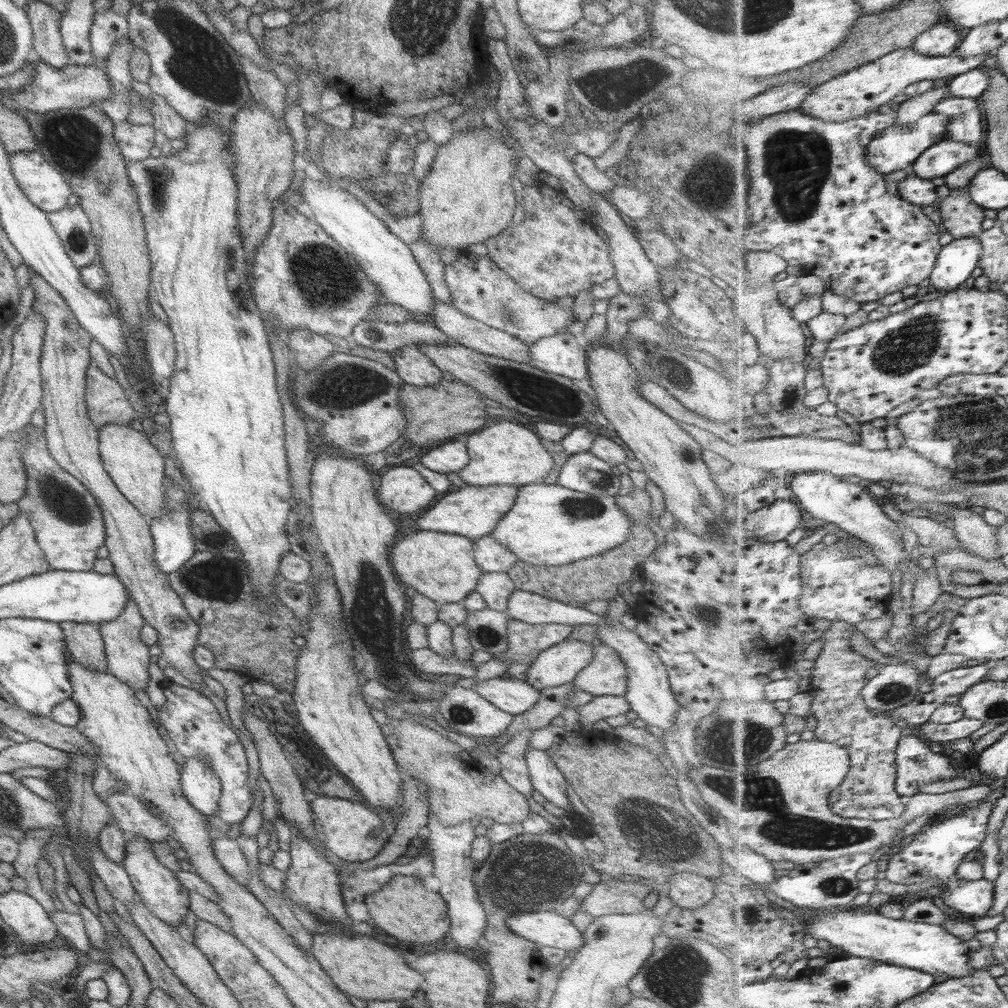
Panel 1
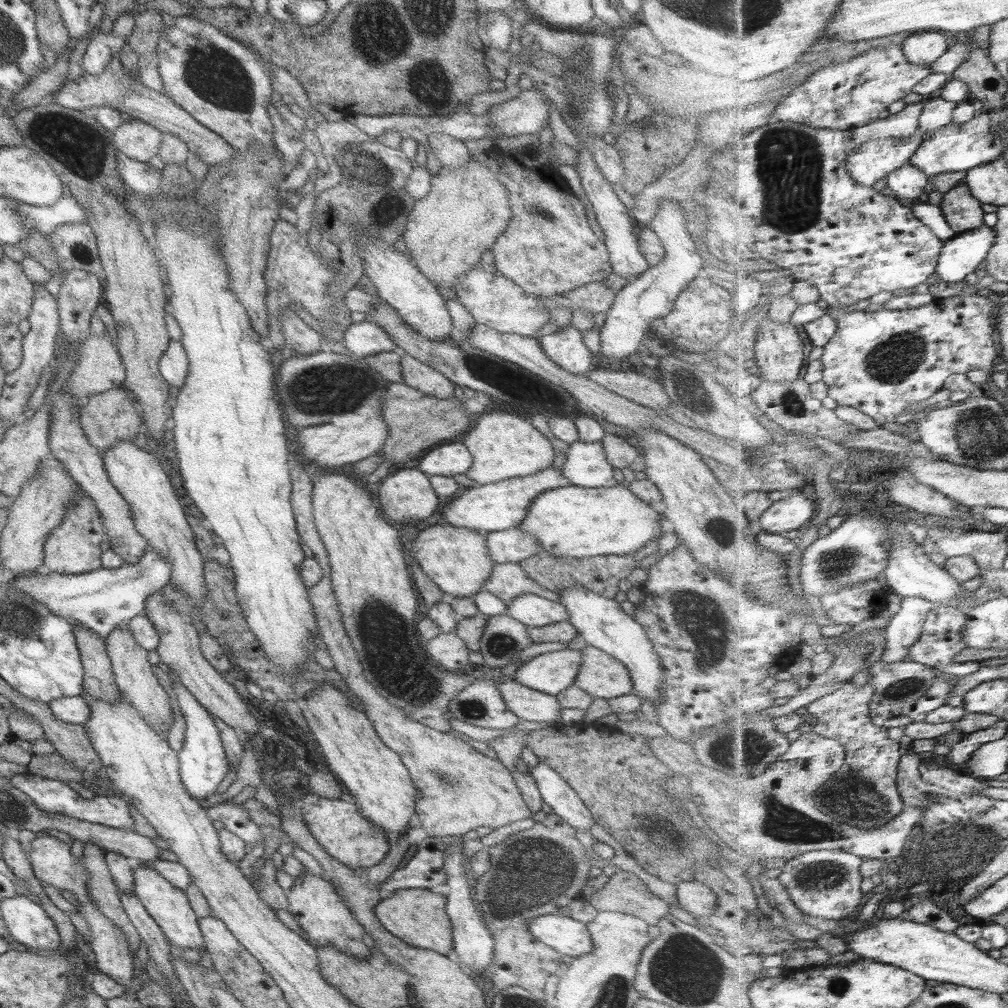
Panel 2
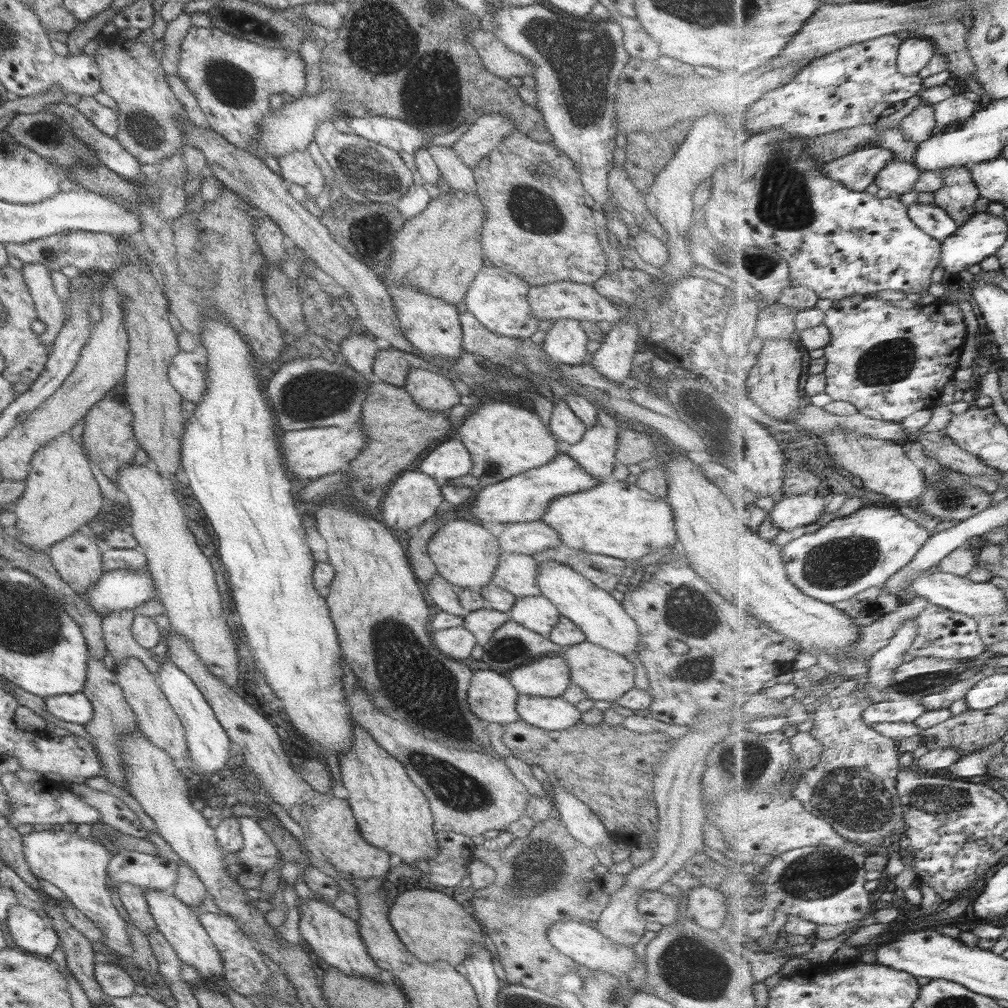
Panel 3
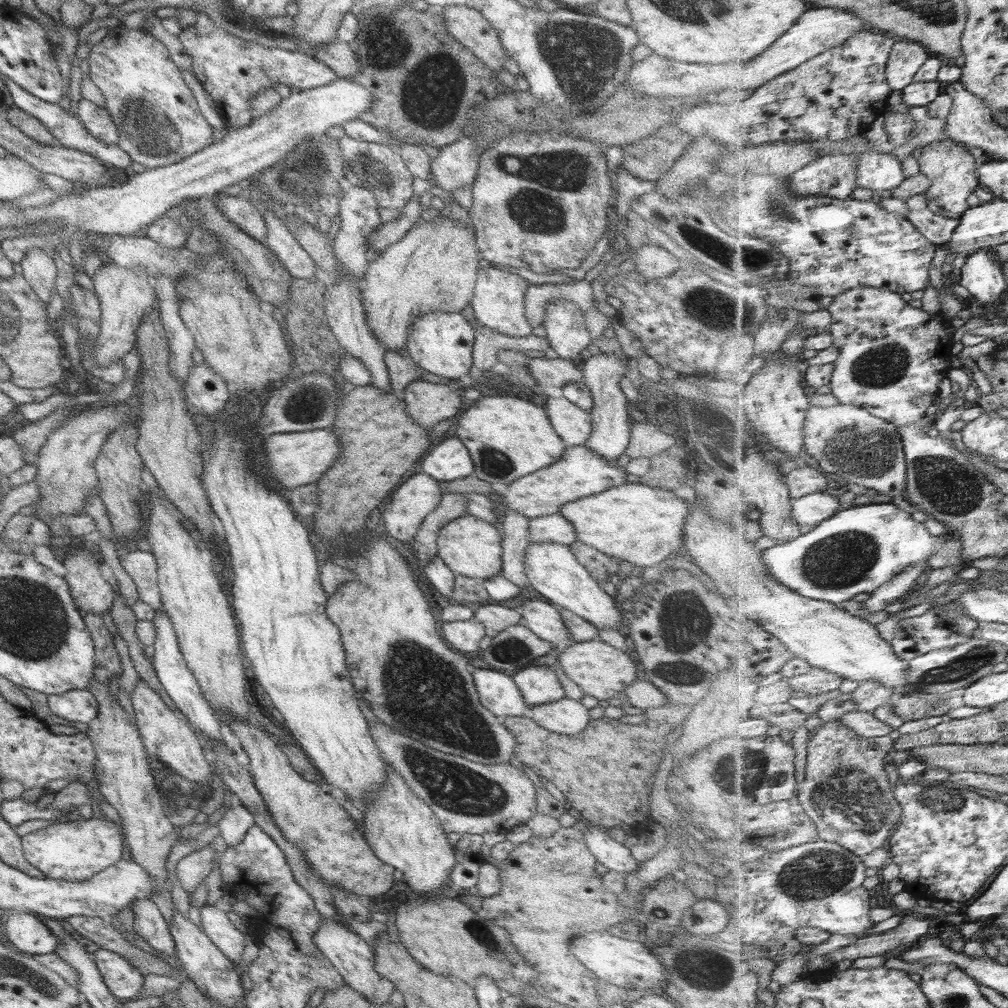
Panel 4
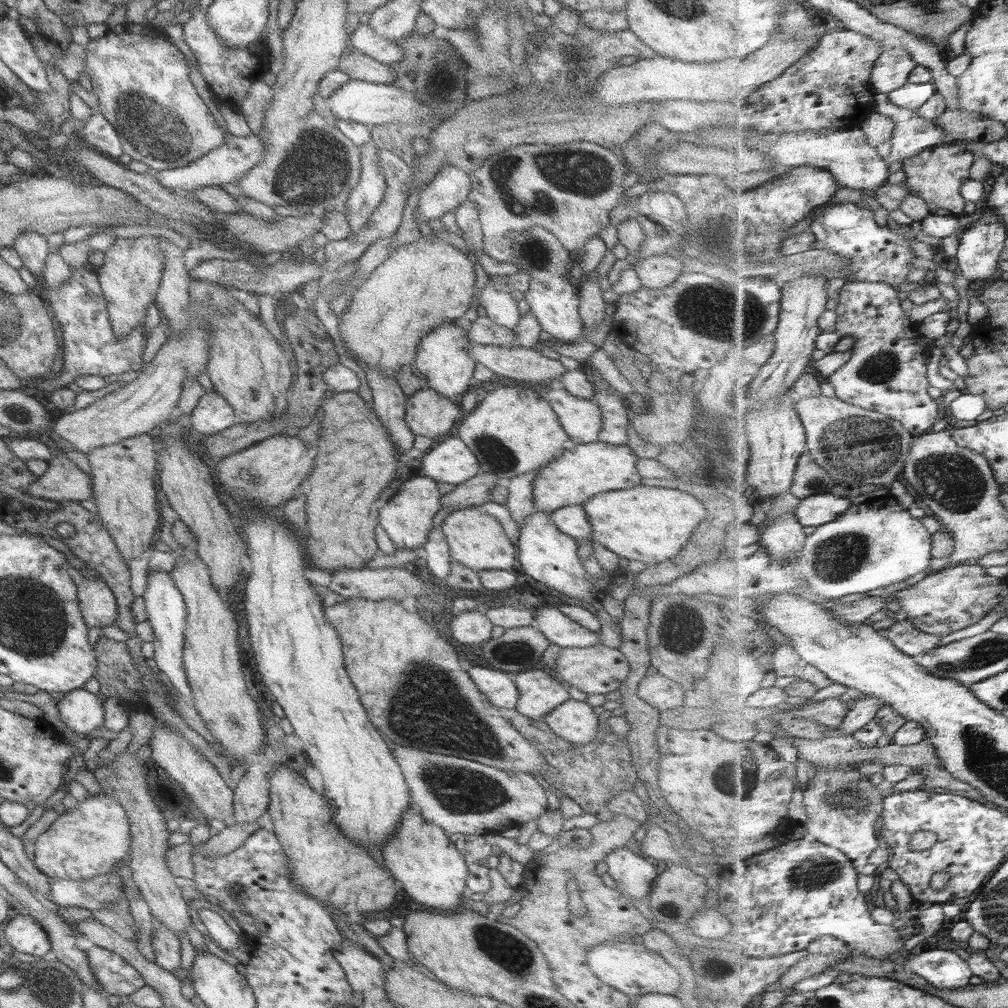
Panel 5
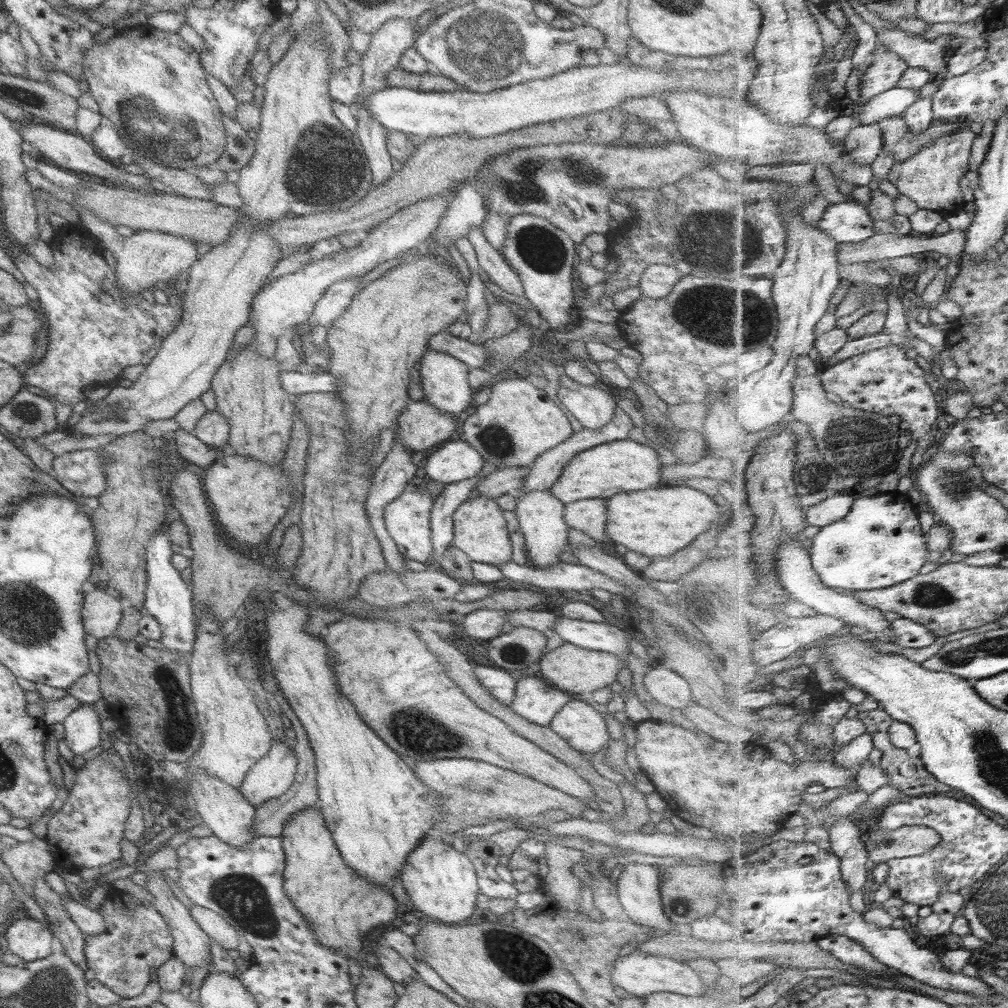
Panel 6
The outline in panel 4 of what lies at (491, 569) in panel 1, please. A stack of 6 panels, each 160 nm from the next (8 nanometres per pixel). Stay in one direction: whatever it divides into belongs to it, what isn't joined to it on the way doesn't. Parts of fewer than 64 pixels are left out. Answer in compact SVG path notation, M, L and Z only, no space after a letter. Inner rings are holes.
M559 513L529 519L527 530L529 545L531 543L569 545L576 540L575 529Z

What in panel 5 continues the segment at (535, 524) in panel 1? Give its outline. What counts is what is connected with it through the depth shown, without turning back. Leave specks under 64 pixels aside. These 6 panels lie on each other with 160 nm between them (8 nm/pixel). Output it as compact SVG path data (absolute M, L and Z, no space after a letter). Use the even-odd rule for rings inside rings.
M640 485L631 489L603 492L585 501L581 508L591 525L593 543L601 544L621 559L638 561L645 566L671 558L687 542L694 528L706 517L701 502L693 496L677 489L671 490L659 486Z

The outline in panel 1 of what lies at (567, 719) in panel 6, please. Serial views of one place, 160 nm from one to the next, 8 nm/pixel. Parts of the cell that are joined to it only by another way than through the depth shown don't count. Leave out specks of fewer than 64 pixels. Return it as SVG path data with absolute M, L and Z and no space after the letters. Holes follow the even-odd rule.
M494 677L484 681L477 681L472 688L495 708L515 717L534 707L539 698L535 690L524 680L515 678L500 679Z

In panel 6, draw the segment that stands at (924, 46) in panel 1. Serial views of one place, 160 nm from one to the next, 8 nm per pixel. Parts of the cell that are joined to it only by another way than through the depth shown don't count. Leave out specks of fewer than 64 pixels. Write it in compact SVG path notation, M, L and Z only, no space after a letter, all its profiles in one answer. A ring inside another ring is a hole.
M888 52L874 58L871 66L860 79L860 102L866 105L883 92L896 88L909 70L910 64L897 53Z

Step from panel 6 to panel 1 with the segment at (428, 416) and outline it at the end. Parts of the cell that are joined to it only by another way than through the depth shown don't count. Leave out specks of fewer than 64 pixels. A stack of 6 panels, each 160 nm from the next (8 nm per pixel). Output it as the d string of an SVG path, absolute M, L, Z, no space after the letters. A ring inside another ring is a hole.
M414 345L392 353L395 374L411 386L435 386L442 381L441 371Z

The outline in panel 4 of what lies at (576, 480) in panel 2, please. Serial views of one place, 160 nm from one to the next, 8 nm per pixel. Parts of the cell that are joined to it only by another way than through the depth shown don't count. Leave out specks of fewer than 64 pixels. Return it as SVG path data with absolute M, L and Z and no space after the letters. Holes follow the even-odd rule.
M599 352L595 356L584 355L579 360L579 364L582 371L581 381L592 398L592 407L588 411L591 418L591 433L583 446L607 462L617 460L627 447L630 430L630 424L627 423L628 400L623 396L618 385L619 379L625 372L625 363L615 354Z

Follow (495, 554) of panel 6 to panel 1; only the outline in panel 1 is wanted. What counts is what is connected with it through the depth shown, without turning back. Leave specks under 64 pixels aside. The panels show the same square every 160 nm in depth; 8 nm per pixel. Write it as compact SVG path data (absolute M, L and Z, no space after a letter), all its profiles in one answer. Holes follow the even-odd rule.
M415 532L401 538L391 548L389 566L407 592L417 591L436 603L459 603L476 587L482 576L473 562L473 541L464 536L442 532Z

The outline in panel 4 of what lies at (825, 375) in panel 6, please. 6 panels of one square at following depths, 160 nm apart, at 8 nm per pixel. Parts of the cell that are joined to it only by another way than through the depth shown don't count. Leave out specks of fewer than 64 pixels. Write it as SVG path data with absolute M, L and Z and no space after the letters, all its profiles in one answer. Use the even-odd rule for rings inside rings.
M857 287L838 294L828 306L833 322L827 329L839 347L840 355L830 382L832 394L841 404L853 405L869 410L874 417L883 418L896 427L924 424L927 410L939 397L939 380L949 372L951 345L957 333L951 332L951 319L939 313L929 314L925 310L909 306L898 292L888 288Z

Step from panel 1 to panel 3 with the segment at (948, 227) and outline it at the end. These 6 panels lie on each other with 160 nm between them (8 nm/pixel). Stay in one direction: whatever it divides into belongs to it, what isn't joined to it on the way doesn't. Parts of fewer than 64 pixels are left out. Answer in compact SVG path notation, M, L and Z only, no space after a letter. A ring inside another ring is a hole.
M950 166L940 171L943 173L945 184L934 192L934 203L944 208L959 226L967 224L975 216L975 202L981 197L971 166Z

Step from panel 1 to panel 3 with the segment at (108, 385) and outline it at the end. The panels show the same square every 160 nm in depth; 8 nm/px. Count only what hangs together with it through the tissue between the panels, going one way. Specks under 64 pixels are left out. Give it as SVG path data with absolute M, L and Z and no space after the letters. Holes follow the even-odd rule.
M110 396L99 399L83 416L84 426L81 441L91 463L99 468L99 472L107 480L115 481L117 471L134 462L135 451L138 449L133 437L132 415L123 404L122 399Z

